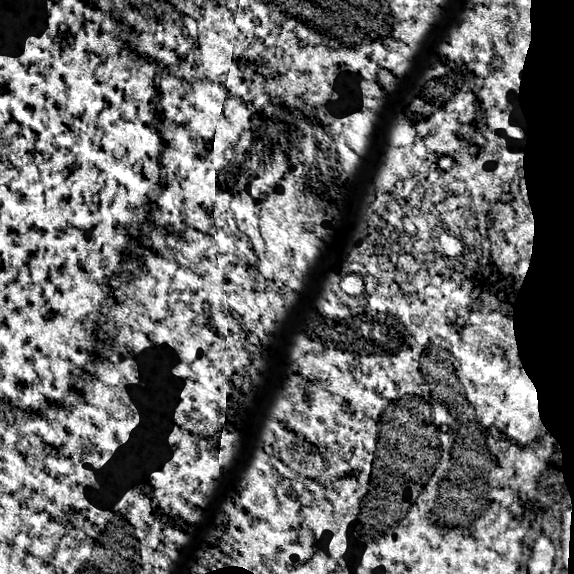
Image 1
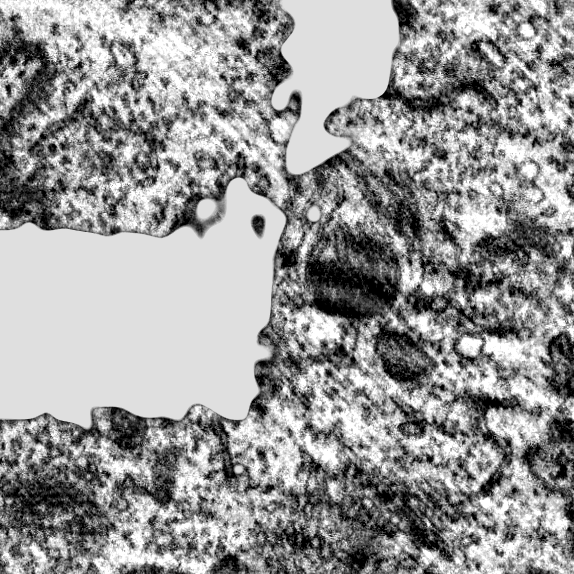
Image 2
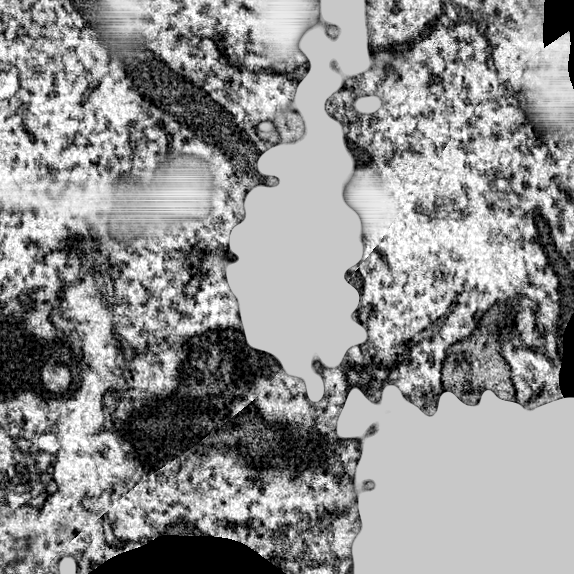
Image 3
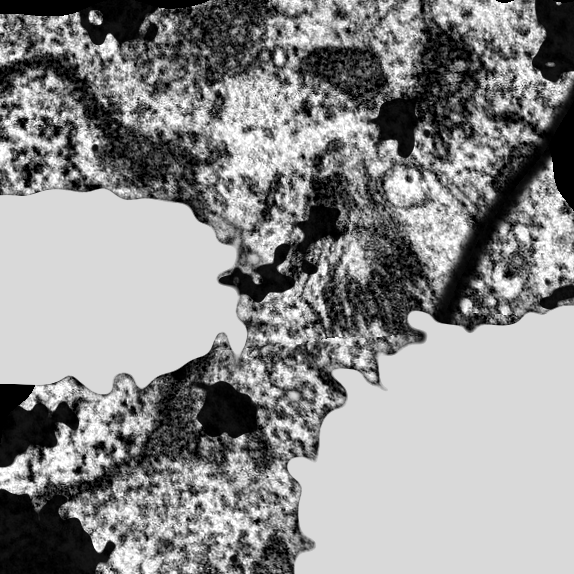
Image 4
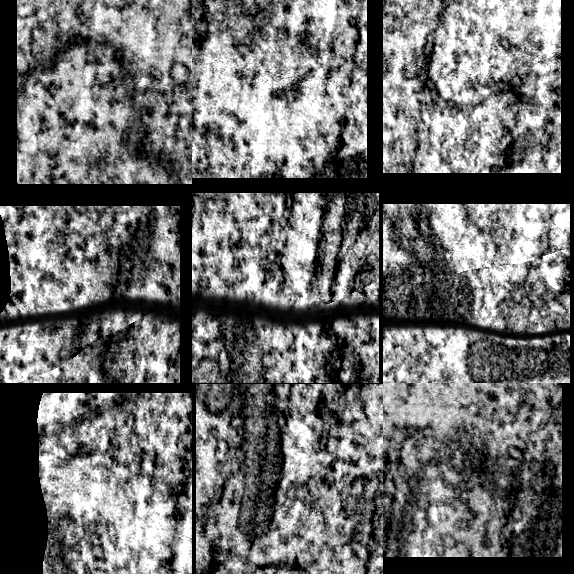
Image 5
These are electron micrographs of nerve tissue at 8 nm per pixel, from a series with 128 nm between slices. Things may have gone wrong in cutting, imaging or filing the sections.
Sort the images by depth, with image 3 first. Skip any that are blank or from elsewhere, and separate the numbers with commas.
3, 2, 5, 4, 1

